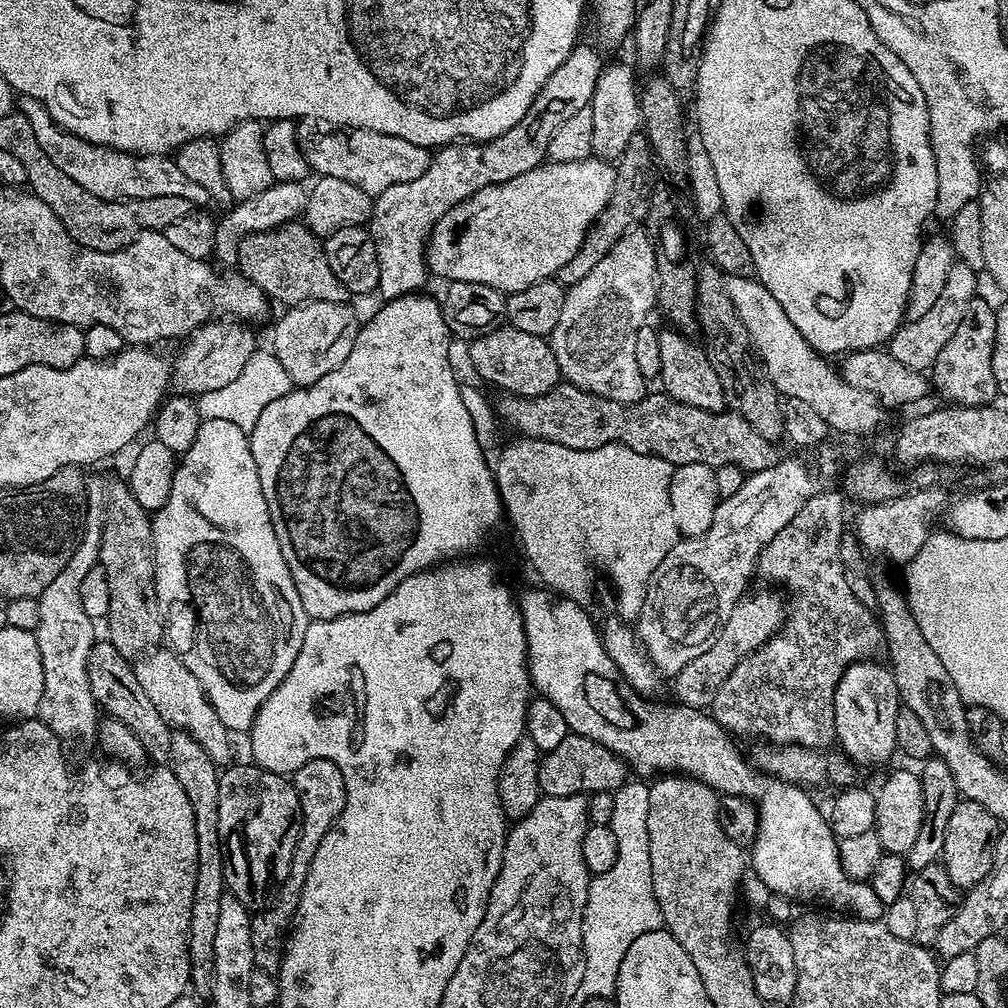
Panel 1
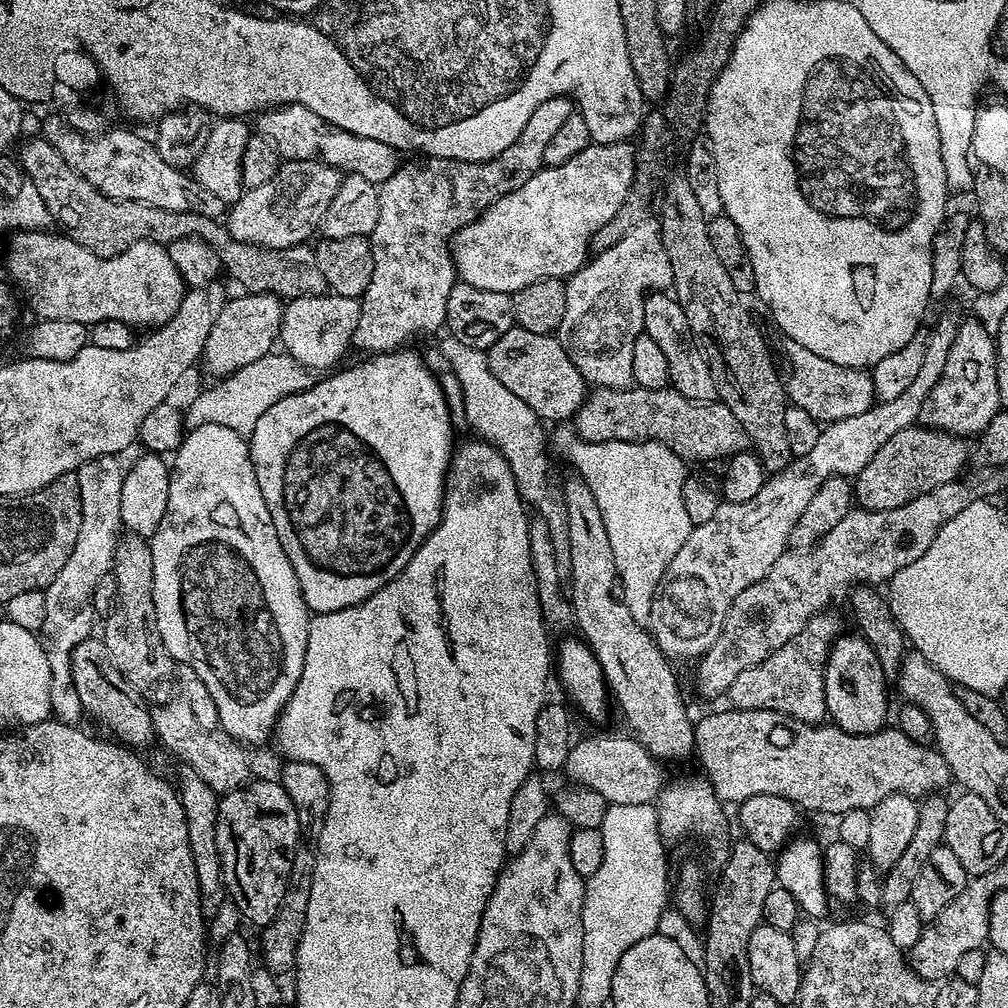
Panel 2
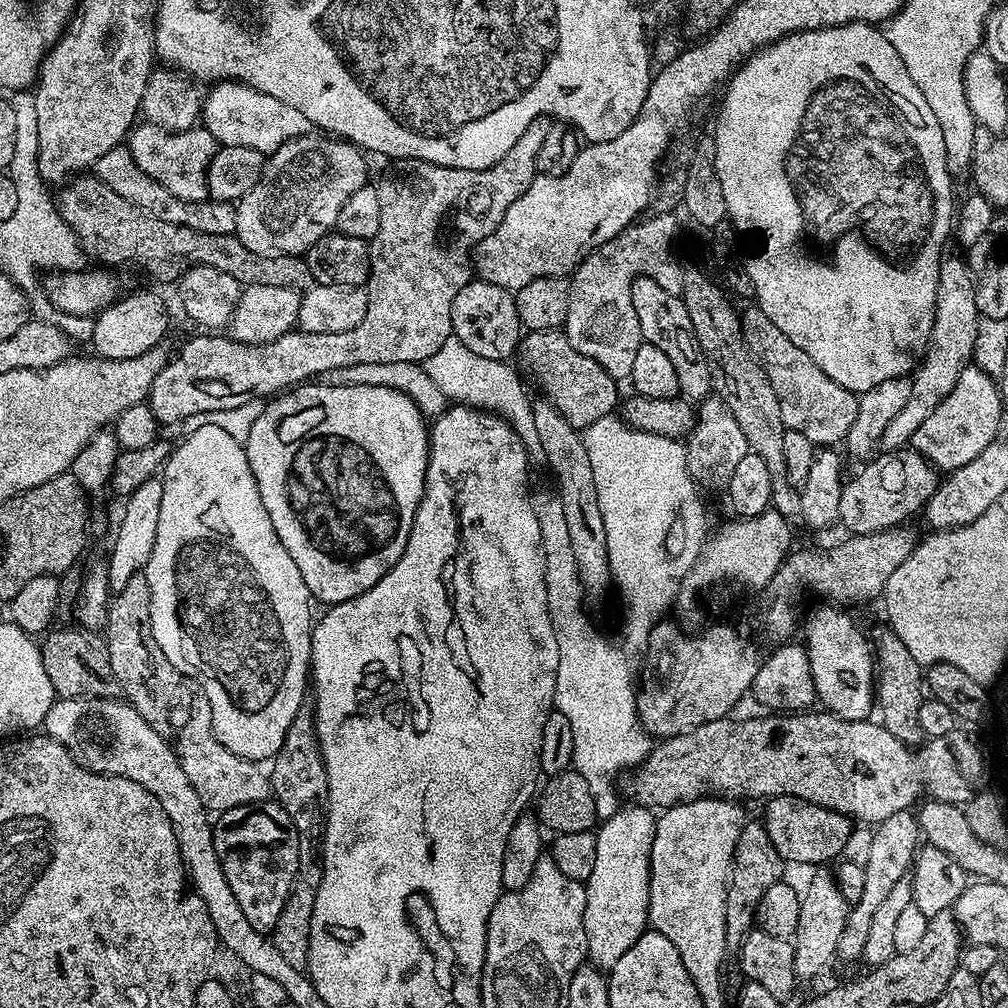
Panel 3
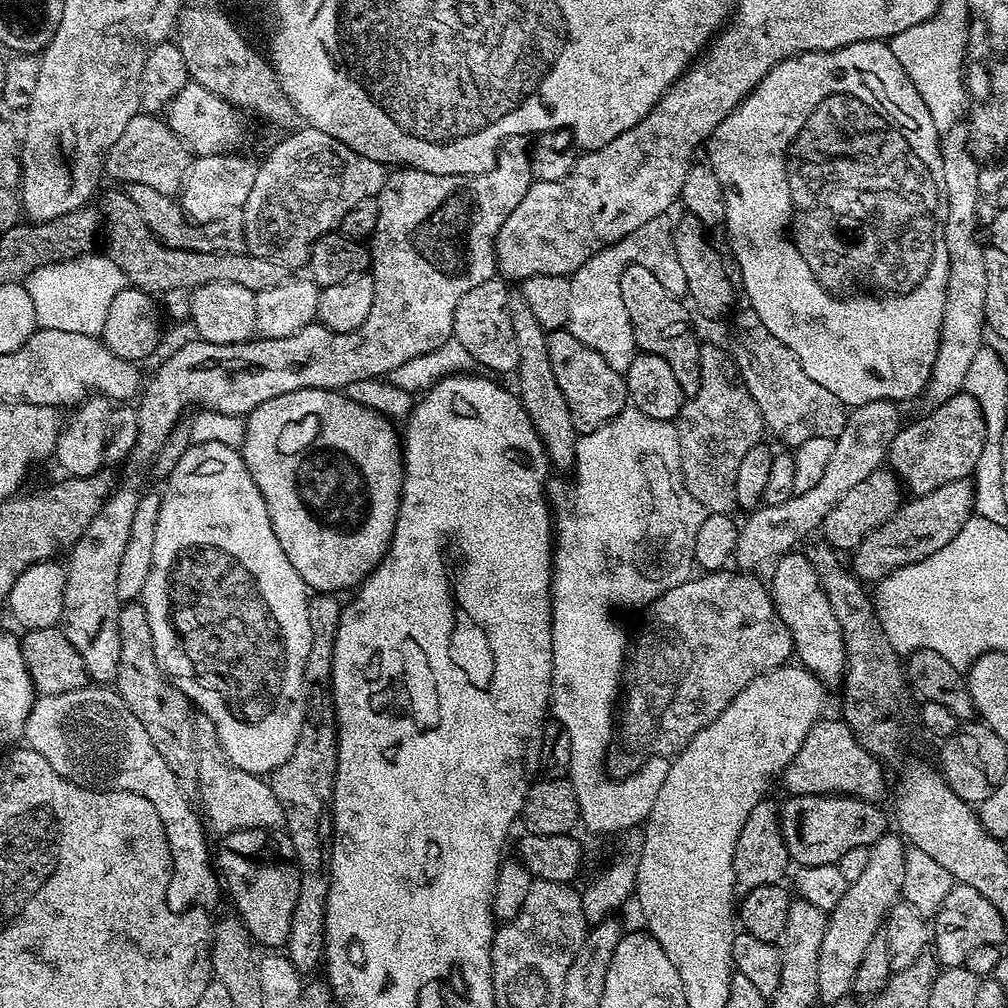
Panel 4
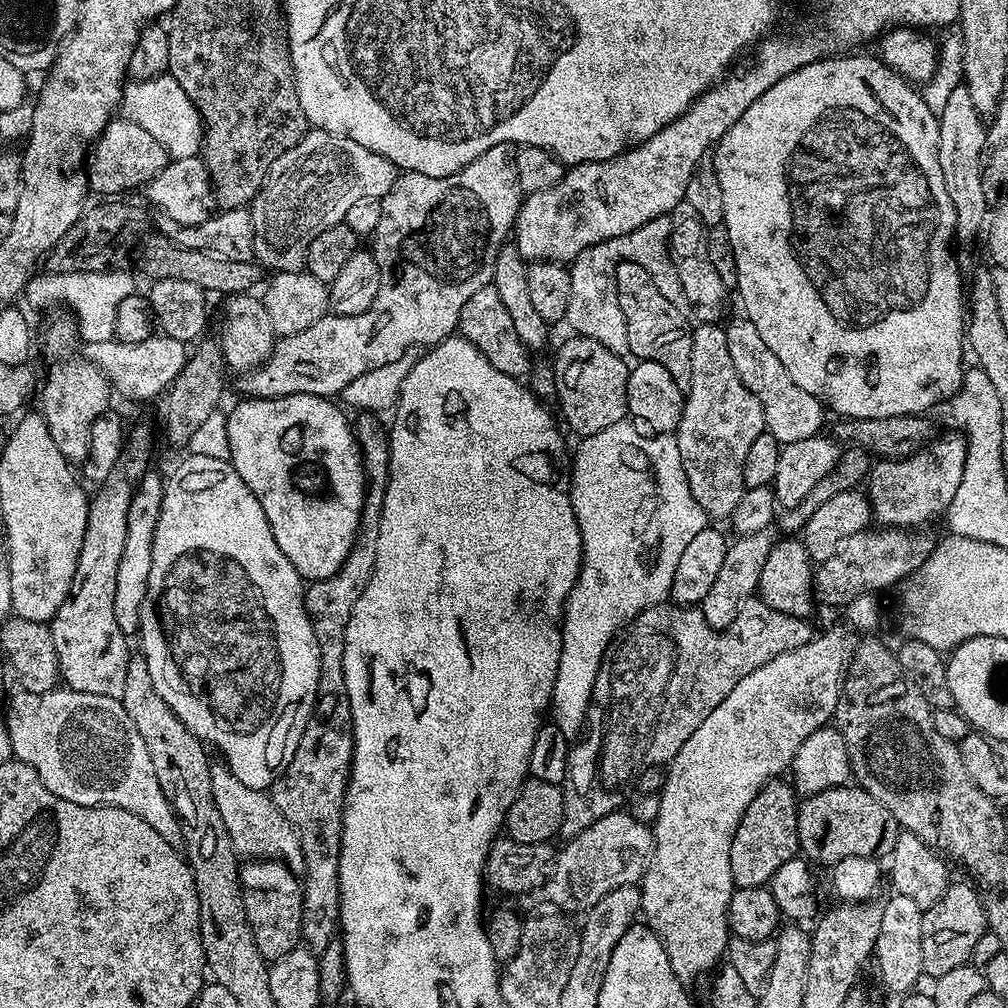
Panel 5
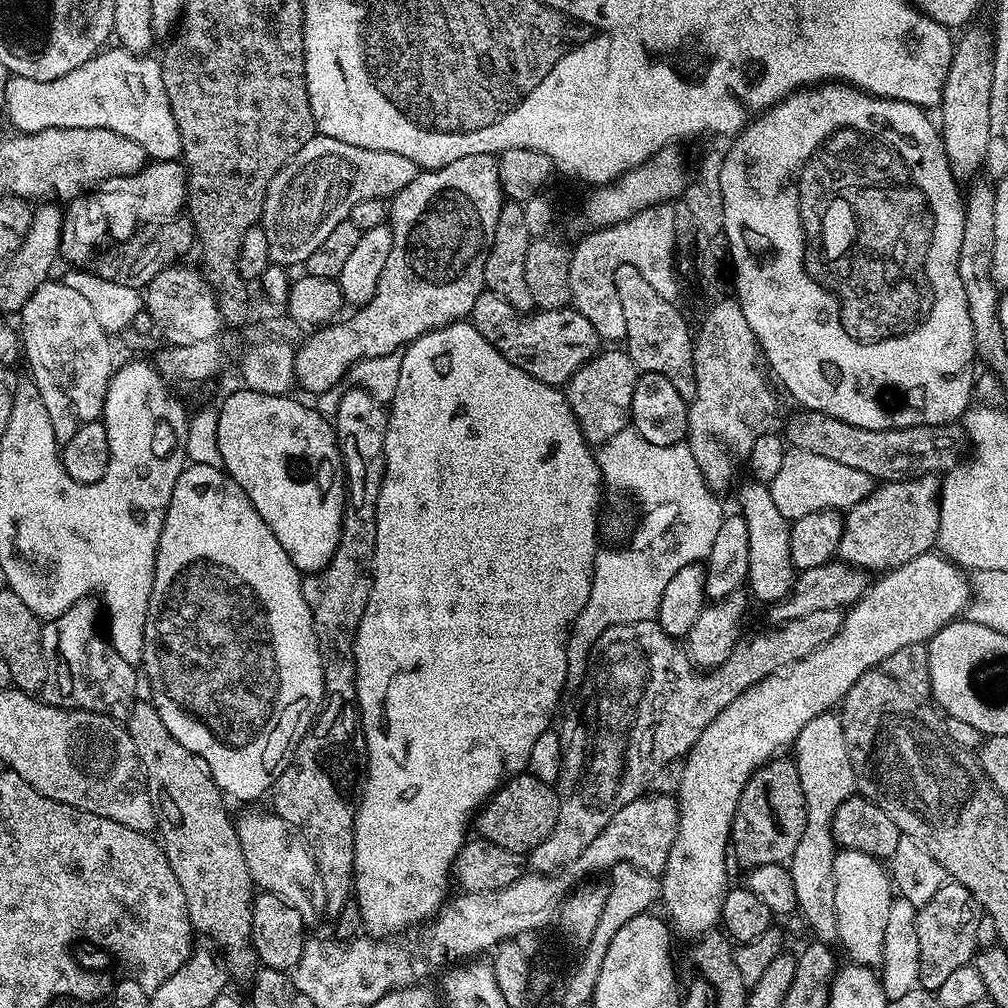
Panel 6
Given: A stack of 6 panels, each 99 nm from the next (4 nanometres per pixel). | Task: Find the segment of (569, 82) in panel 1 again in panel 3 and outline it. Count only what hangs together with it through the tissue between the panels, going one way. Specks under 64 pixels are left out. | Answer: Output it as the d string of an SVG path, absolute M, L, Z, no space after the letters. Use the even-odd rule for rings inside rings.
M546 116L534 118L534 122L530 122L530 126L526 126L526 130L522 130L518 142L514 142L514 146L510 146L510 150L506 150L506 154L502 154L502 158L498 158L498 162L494 162L494 166L490 166L486 170L462 170L450 166L438 166L425 160L397 160L389 163L390 166L385 170L384 177L378 181L380 201L382 202L382 223L379 224L378 234L371 240L368 250L372 269L368 275L366 285L368 293L366 318L362 318L362 322L358 322L358 326L354 326L350 330L342 330L338 334L314 334L313 332L293 330L286 333L282 338L265 344L238 342L228 334L200 334L204 336L190 337L177 352L174 352L174 355L168 361L168 365L158 374L158 378L154 378L154 386L148 392L146 403L151 408L157 425L172 424L172 426L176 426L179 425L181 420L190 418L194 414L206 414L214 410L234 410L234 406L251 404L257 398L260 398L256 396L272 398L281 390L299 386L313 378L319 378L326 370L338 370L342 366L359 366L362 362L414 362L423 365L424 361L430 358L430 354L435 354L442 346L442 342L446 342L446 338L453 335L452 307L454 306L454 298L458 298L458 290L462 290L462 286L466 286L474 278L474 253L476 248L496 229L496 224L502 222L506 210L510 210L510 206L514 206L514 202L518 202L518 198L522 198L522 194L526 194L530 182L536 180L538 175L536 171L538 150L542 146L542 141L546 139L546 130L550 130L552 123L553 121Z

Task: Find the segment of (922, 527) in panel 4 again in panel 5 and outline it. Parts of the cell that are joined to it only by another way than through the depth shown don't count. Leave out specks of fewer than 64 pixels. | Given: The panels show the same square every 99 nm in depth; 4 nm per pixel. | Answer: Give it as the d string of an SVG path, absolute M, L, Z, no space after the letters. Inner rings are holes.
M881 527L880 532L865 530L846 538L836 549L834 555L819 561L814 568L814 596L817 601L825 600L828 604L846 606L854 598L869 594L880 594L883 588L892 588L903 576L911 577L930 558L934 547L934 539L928 530L909 530L906 528Z

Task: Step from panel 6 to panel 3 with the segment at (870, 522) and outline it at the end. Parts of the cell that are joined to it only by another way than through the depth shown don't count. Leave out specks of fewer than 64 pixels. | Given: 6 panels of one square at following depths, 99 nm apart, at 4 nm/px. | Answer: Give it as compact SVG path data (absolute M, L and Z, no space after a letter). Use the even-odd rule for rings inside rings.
M967 366L958 374L954 390L942 398L930 418L914 430L910 447L931 462L933 468L947 474L958 466L966 466L975 455L986 450L998 438L1002 401L997 381L977 366Z

